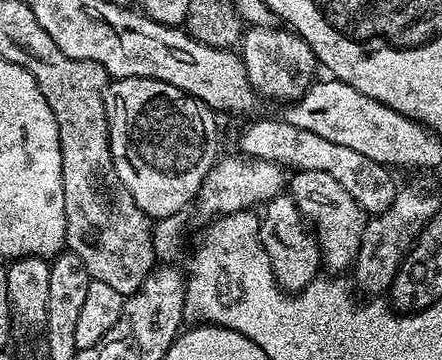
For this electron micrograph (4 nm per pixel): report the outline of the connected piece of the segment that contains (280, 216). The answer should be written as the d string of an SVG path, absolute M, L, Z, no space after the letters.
M289 192L277 194L271 202L265 203L260 210L258 239L268 252L268 260L272 264L274 279L287 292L297 292L319 277L323 269L322 250L318 239L305 216L300 212L296 200Z

